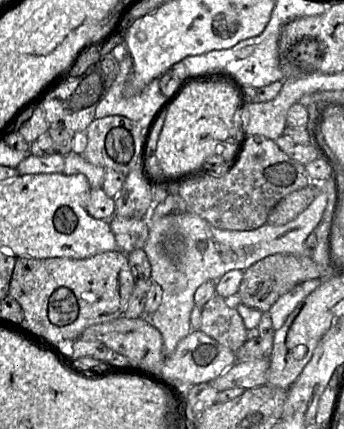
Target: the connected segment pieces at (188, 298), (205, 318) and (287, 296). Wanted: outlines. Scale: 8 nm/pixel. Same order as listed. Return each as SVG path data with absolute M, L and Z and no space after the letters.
M320 192L313 202L294 220L284 225L266 223L260 228L249 231L231 231L216 228L205 219L190 212L171 213L165 216L154 216L152 210L148 218L148 238L143 246L151 265L151 280L163 289L162 301L158 309L147 315L148 321L157 328L163 338L166 356L171 354L178 343L191 331L190 316L195 306L194 295L197 288L207 281L216 281L231 270L246 270L257 261L278 253L295 256L310 256L313 250L306 247L306 238L318 226L328 203L328 196Z
M217 294L201 309L200 331L234 352L247 340L247 328L239 312Z
M321 279L306 280L279 297L268 312L275 331L283 326L286 319L294 311L296 306L318 288L322 282L323 280Z

